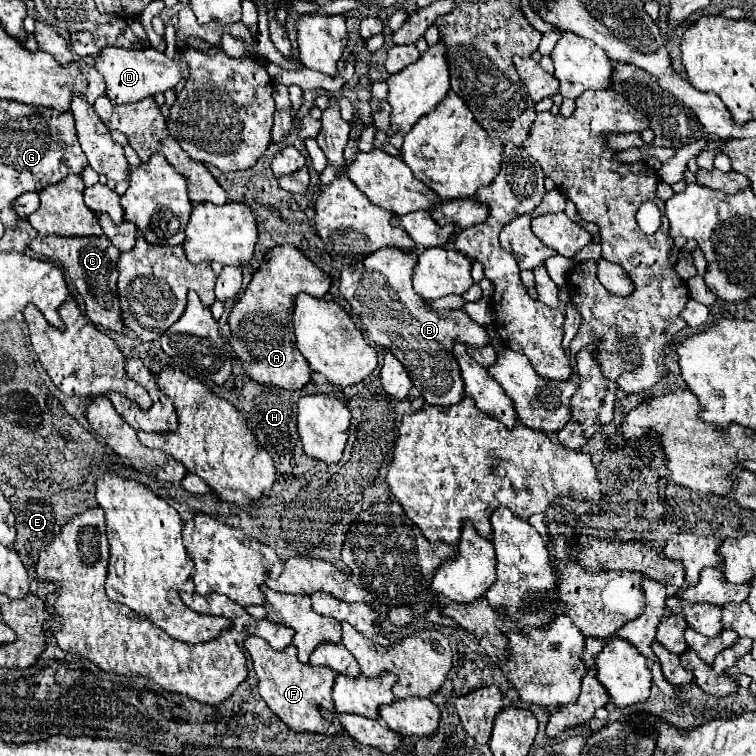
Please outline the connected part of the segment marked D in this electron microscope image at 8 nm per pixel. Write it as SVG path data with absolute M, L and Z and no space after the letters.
M106 46L104 50L100 50L100 54L94 56L94 68L106 80L106 96L116 104L138 102L140 98L166 92L168 88L174 88L180 78L188 76L188 66L184 60L182 64L176 64L174 60L168 60L166 56L162 56L162 52L126 50L126 48L114 48L114 46Z

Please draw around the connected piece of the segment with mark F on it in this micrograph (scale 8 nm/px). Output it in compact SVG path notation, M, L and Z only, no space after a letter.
M248 636L244 640L244 648L252 656L254 670L258 676L258 692L268 704L268 708L292 730L298 732L314 732L314 734L336 734L342 728L336 718L324 718L320 708L332 712L332 696L330 690L334 686L334 674L328 666L310 666L302 664L296 658L296 646L288 646L284 650L272 650L266 640Z

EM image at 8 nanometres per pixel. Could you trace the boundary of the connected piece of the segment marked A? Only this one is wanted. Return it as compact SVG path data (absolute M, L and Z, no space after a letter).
M284 244L284 246L274 246L264 254L264 260L260 268L252 274L250 284L246 286L242 298L234 304L230 316L228 316L228 326L232 330L230 344L240 358L246 374L258 382L258 384L274 384L286 390L298 390L310 382L310 366L304 362L304 356L294 344L294 330L292 330L292 306L294 298L300 292L306 292L310 296L322 298L330 288L330 278L326 272L322 272L316 264L312 264L296 246Z

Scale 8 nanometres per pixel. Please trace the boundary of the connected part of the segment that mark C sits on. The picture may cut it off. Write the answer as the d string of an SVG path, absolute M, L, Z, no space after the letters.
M40 234L30 242L30 248L38 256L46 256L48 260L54 260L72 280L80 296L84 298L86 306L86 316L90 322L100 324L108 330L122 332L124 324L120 320L120 302L118 302L118 292L116 292L116 280L118 272L116 262L120 256L120 250L108 242L108 238L96 236L96 238L40 238Z

